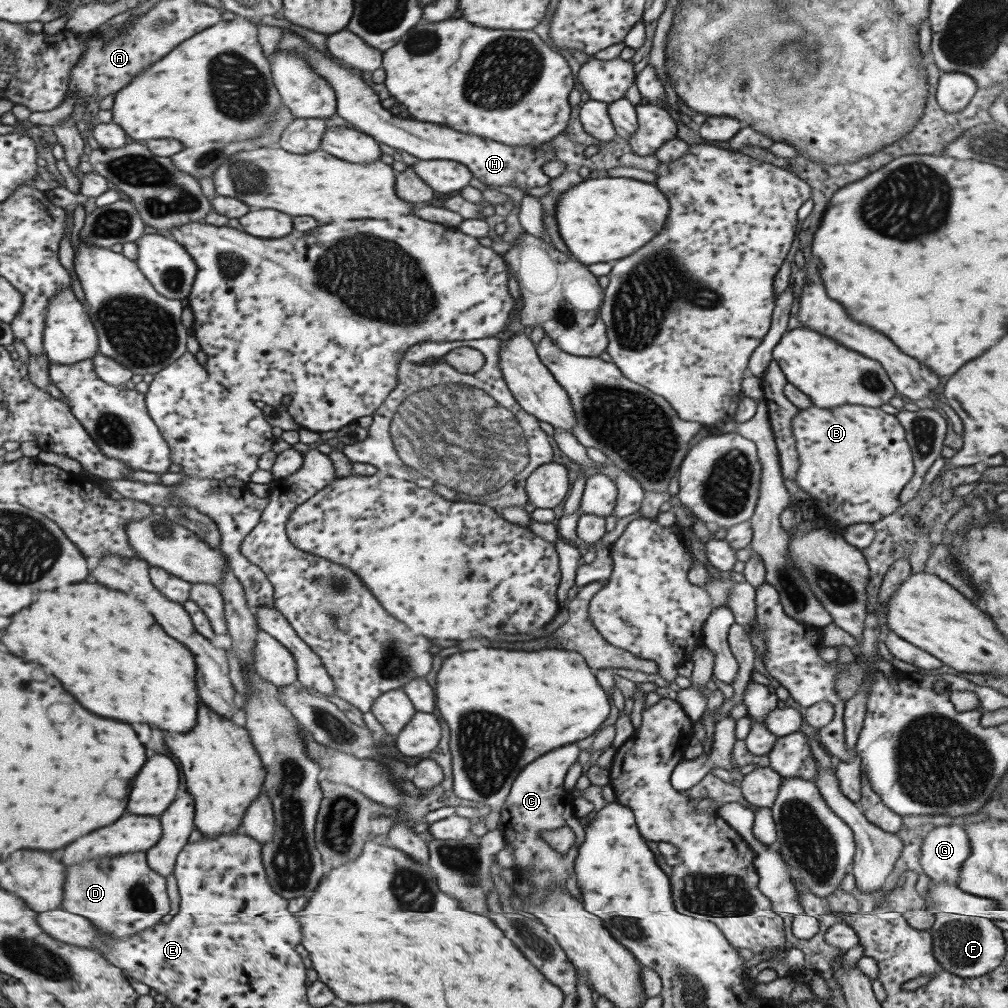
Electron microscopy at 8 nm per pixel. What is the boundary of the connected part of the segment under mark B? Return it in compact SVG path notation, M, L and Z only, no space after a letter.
M849 404L831 409L812 405L807 409L799 409L797 415L791 419L791 435L798 462L795 484L809 496L815 511L815 520L823 518L823 524L829 527L829 531L840 534L849 524L873 524L898 508L898 495L913 476L911 453L903 428L898 423L895 416L885 414L879 407Z

